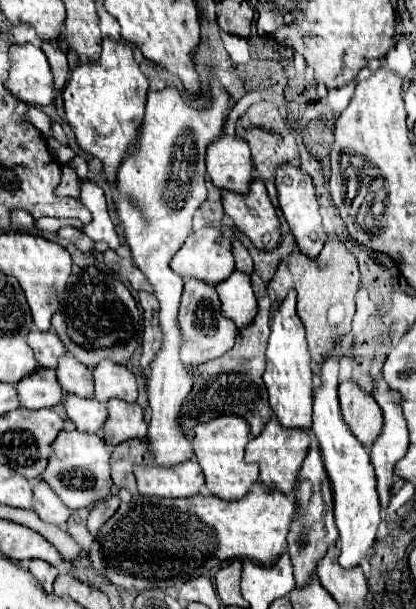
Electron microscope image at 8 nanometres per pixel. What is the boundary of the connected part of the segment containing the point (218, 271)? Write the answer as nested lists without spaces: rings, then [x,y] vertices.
[[[203,227],[199,231],[193,231],[185,239],[183,247],[175,253],[175,257],[171,259],[169,265],[183,279],[199,279],[199,281],[205,281],[209,285],[217,285],[217,283],[225,281],[235,271],[229,239],[221,233],[219,227]]]

